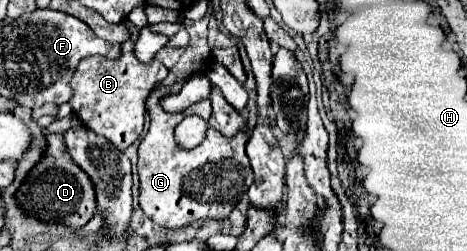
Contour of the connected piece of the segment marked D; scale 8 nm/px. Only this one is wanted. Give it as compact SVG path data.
M50 133L48 135L48 151L46 157L30 171L28 179L18 191L18 203L28 215L34 215L42 221L58 221L64 225L70 225L74 229L84 227L94 211L98 209L96 205L96 193L94 193L94 183L90 177L72 161L66 145L64 145L64 135L62 133Z

